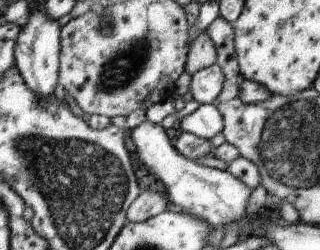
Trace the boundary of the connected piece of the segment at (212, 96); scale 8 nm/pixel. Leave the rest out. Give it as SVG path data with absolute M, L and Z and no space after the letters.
M219 63L199 70L192 75L190 92L199 104L214 104L225 88L226 75Z

